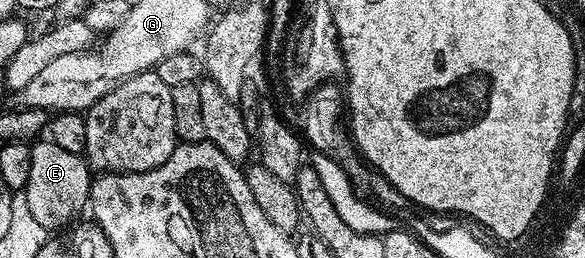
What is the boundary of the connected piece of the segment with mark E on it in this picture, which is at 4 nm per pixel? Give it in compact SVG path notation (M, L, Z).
M38 139L30 148L32 171L25 187L28 208L40 222L40 227L48 231L61 231L75 220L78 212L87 208L90 199L92 170L85 156L64 151L48 139Z

